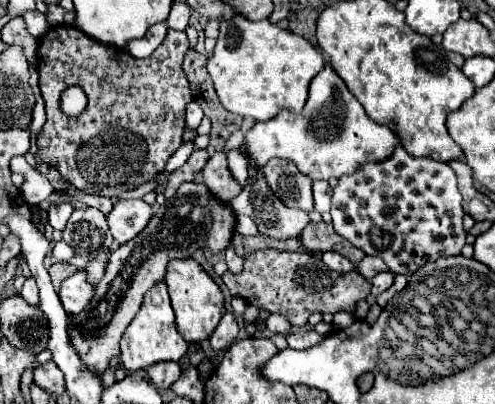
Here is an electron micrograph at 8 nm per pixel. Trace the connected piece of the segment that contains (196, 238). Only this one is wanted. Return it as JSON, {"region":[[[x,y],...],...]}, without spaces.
{"region":[[[183,183],[179,191],[157,207],[147,227],[129,243],[113,249],[107,271],[101,283],[95,287],[93,299],[85,311],[71,315],[69,319],[69,341],[79,353],[79,359],[89,371],[105,373],[109,361],[119,355],[119,341],[123,331],[139,311],[143,295],[165,277],[165,267],[173,259],[187,259],[195,251],[205,247],[211,217],[207,209],[207,197],[211,191],[203,183]]]}

